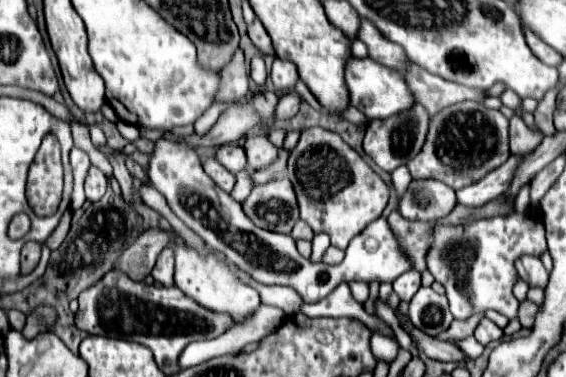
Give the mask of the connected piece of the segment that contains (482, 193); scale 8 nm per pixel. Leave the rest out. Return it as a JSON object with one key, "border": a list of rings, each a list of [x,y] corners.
{"border":[[[511,156],[503,166],[491,170],[479,182],[457,190],[455,192],[457,194],[457,202],[465,204],[469,208],[479,208],[479,206],[487,204],[489,200],[495,200],[497,196],[501,196],[507,190],[515,168],[517,168],[517,156]]]}

